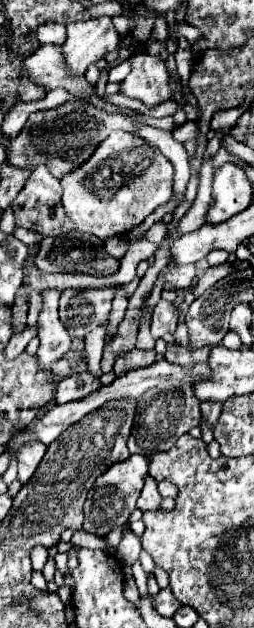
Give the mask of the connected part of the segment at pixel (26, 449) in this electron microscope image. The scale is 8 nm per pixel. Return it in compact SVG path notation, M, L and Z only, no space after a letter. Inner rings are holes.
M38 440L20 446L20 450L16 452L16 458L18 458L18 480L22 484L26 484L26 480L30 480L30 476L34 474L34 470L40 464L44 452L46 452L46 446Z

